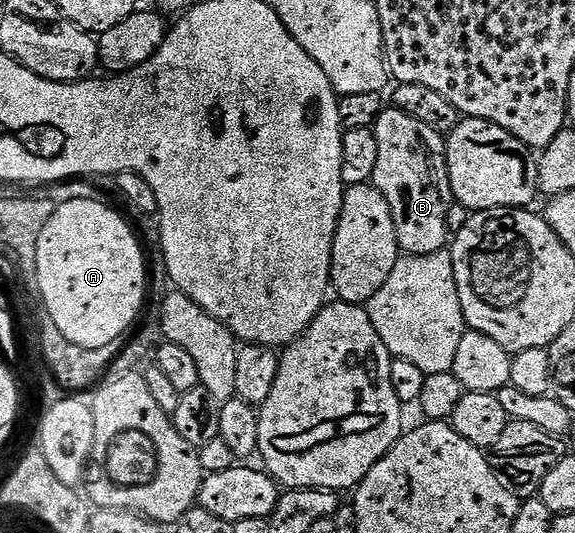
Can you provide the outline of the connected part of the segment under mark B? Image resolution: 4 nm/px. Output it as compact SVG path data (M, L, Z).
M393 105L384 109L381 117L377 117L373 130L377 137L377 169L373 169L371 183L383 194L385 201L389 201L389 209L393 213L393 229L397 229L400 252L403 255L428 255L444 250L449 243L447 222L453 202L447 168L446 138L433 133L429 125L409 117L409 113L401 113Z

